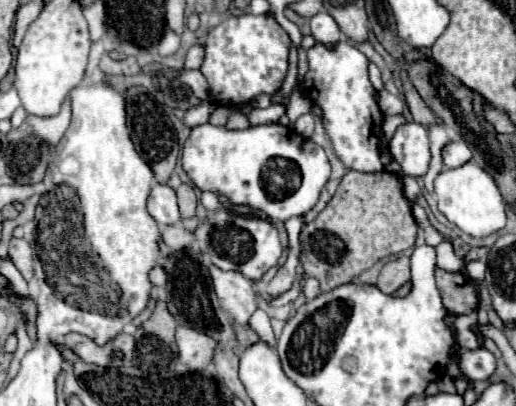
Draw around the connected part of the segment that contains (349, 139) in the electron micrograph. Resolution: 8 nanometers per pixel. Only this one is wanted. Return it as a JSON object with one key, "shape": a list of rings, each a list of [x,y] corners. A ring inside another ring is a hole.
{"shape":[[[345,40],[333,48],[323,44],[315,44],[307,50],[309,58],[309,72],[305,76],[303,92],[321,106],[323,110],[323,126],[327,138],[333,144],[337,158],[351,170],[359,172],[381,172],[383,164],[379,160],[379,142],[381,142],[381,122],[383,114],[375,102],[375,88],[369,82],[367,64],[369,60],[355,48],[349,46]],[[339,98],[339,108],[337,108]]]}

